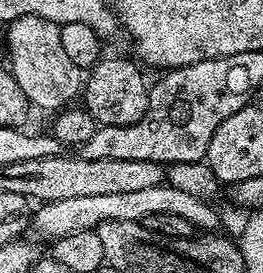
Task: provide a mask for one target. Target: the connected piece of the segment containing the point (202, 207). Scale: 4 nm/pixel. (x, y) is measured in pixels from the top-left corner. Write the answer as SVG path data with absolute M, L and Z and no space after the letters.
M164 183L142 191L129 191L128 193L114 195L81 195L77 199L61 199L60 201L40 204L32 212L29 233L36 242L54 243L65 235L74 235L76 231L98 230L99 225L106 221L138 221L141 223L145 219L145 215L178 215L184 219L189 219L189 223L193 223L196 230L215 231L218 230L215 228L219 225L219 213L214 209L215 207L210 201L202 201L196 199L193 195L189 195L189 191L177 191L177 187Z

